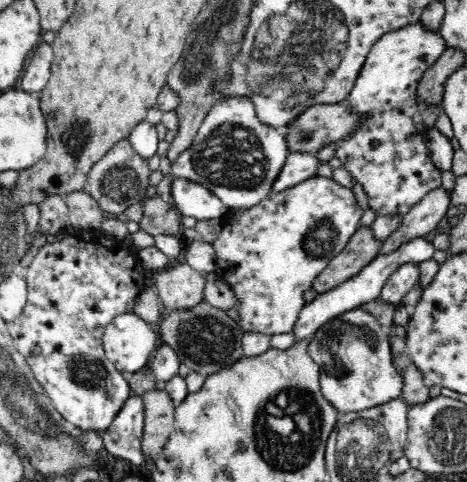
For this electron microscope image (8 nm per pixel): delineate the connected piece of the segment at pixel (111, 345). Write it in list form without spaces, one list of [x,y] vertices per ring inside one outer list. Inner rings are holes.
[[[135,313],[114,317],[102,340],[108,363],[113,363],[120,372],[146,370],[147,361],[158,348],[157,333]]]

